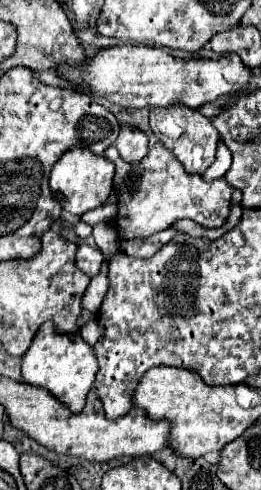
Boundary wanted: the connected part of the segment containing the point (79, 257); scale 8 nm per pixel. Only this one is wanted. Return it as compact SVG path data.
M82 243L76 251L76 267L80 267L84 273L88 273L90 277L98 275L102 265L102 253L98 249L94 249L88 243Z

